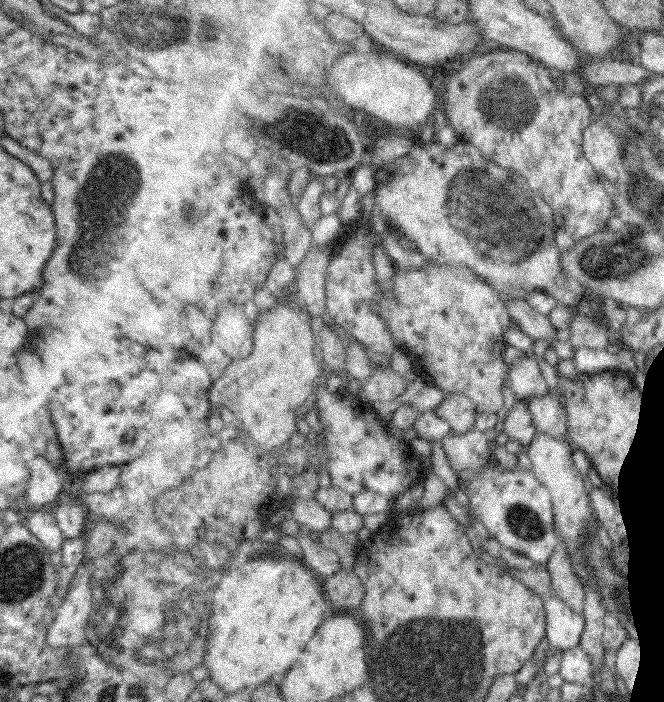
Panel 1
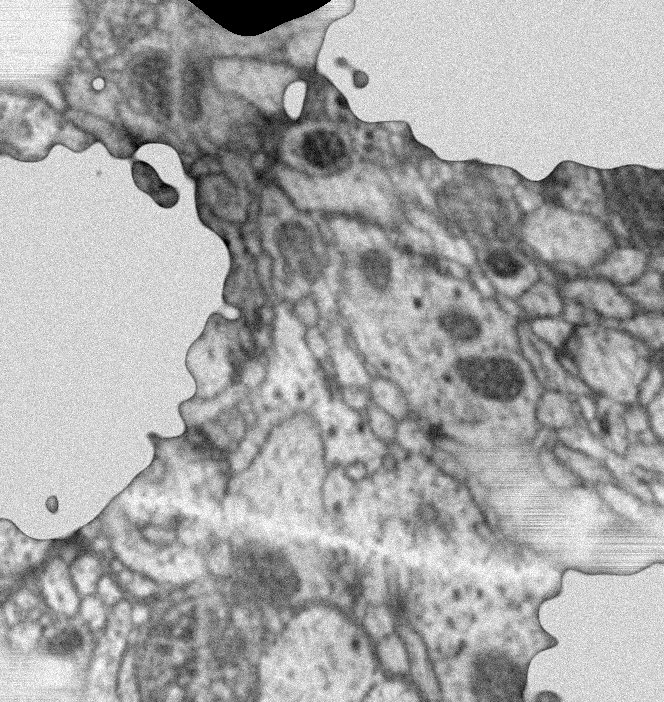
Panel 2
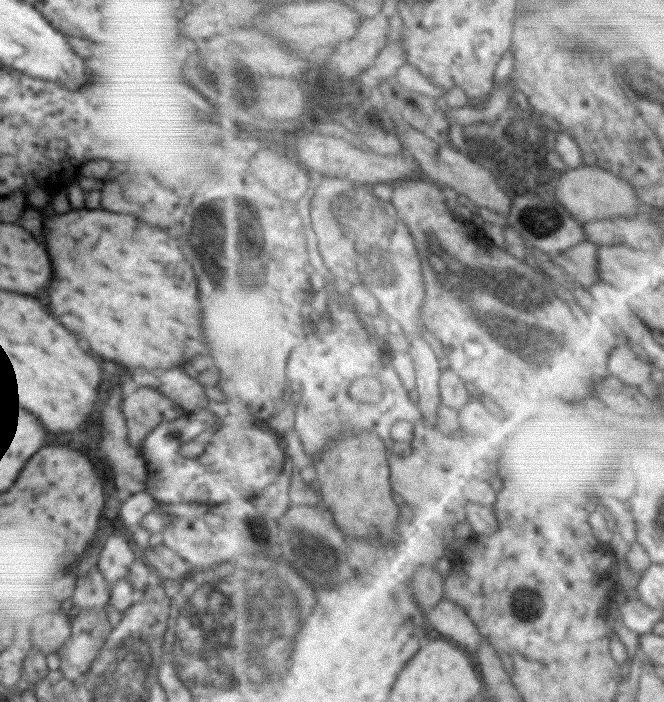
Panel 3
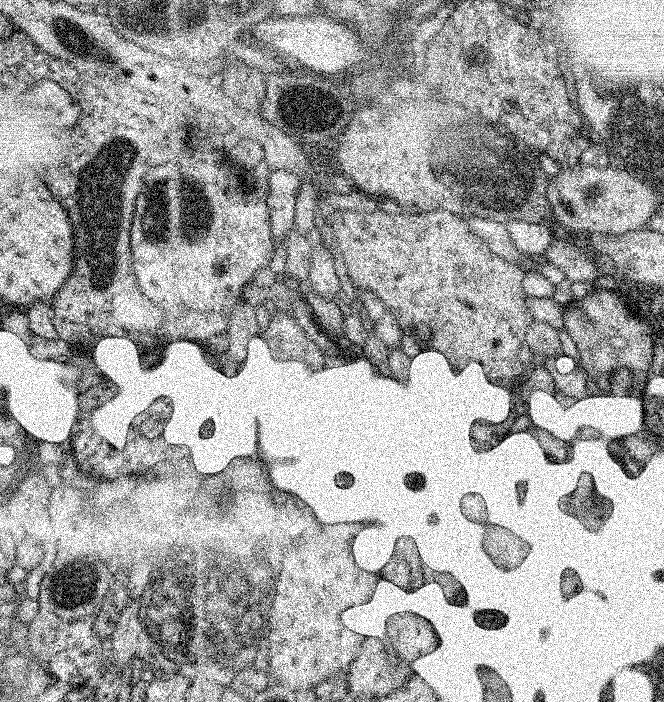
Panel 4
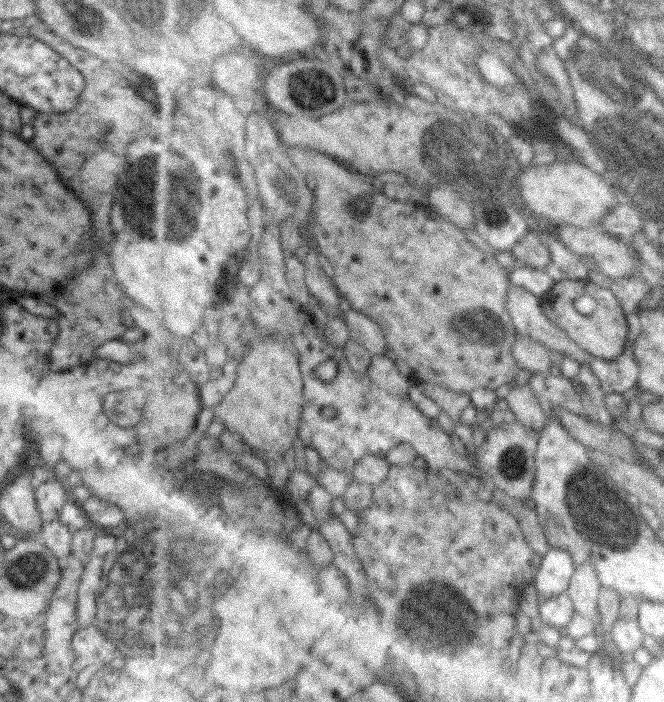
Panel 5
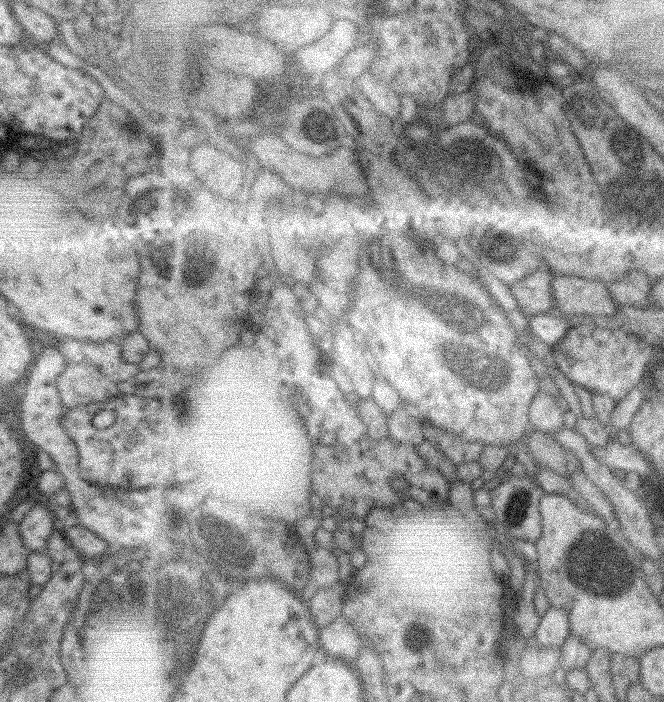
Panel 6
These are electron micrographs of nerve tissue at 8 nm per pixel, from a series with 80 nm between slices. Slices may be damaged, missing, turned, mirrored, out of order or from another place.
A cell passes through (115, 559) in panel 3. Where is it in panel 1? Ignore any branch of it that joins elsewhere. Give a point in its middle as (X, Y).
(45, 484)

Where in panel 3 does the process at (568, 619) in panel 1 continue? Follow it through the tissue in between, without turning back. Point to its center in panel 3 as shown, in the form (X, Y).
(657, 587)

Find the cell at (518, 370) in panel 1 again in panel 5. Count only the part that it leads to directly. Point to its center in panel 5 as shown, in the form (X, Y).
(530, 354)

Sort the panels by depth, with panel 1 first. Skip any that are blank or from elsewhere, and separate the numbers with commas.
1, 4, 5, 2, 6, 3

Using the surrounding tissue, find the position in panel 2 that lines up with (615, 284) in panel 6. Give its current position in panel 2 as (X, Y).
(614, 284)

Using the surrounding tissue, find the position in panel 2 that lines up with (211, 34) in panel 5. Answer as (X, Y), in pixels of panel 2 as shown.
(218, 98)

